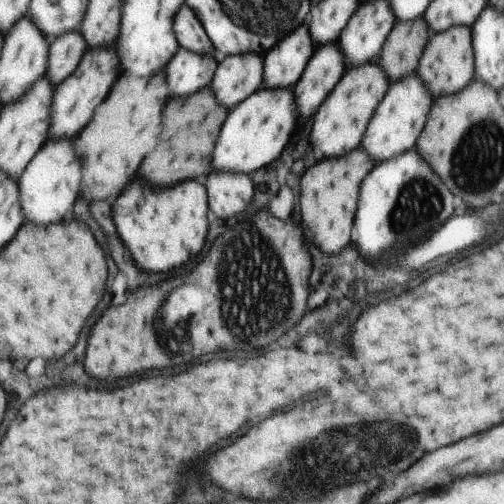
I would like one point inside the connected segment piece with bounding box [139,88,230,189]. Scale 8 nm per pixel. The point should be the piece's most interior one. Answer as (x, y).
(185, 152)

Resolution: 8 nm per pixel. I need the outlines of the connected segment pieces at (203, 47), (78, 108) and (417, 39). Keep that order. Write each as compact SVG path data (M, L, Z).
M185 3L181 10L177 12L174 23L177 40L183 48L197 52L197 54L211 54L214 52L214 44L204 24L201 24L200 17L194 10Z
M109 44L107 48L89 49L84 54L79 68L57 87L52 106L53 120L51 120L49 139L76 138L83 132L83 128L91 122L97 106L107 100L111 88L116 83L115 78L119 72L117 68L119 68L119 58L115 52L115 44Z
M423 15L407 22L396 21L387 34L376 61L390 82L416 70L419 57L430 35Z

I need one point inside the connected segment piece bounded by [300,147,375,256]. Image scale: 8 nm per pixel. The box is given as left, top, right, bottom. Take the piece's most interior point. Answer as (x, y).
(329, 194)

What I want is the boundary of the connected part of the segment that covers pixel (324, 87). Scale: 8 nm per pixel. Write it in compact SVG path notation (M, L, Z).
M339 41L317 47L317 52L311 57L304 75L294 86L301 125L314 118L321 104L335 90L335 84L339 84L345 74L345 54L339 48Z

